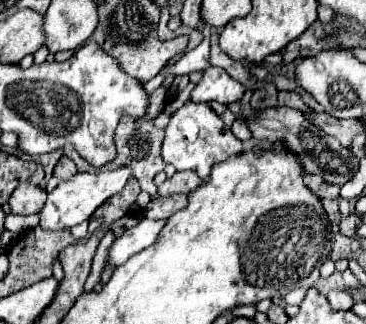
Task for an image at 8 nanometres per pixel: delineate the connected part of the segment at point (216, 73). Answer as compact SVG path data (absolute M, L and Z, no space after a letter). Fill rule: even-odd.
M208 67L204 71L202 81L192 91L192 101L196 103L234 103L240 101L244 95L244 85L236 79L232 79L224 69L220 67Z

